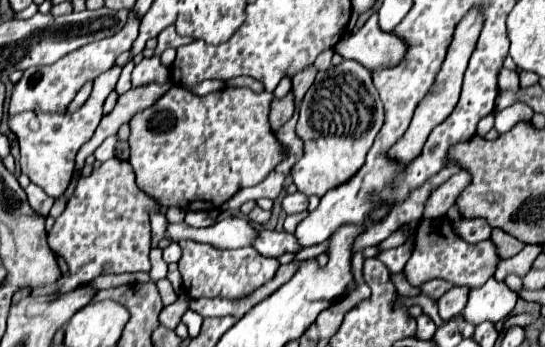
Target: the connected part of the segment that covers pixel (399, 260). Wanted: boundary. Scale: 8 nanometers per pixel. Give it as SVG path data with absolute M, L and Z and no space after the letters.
M408 239L404 245L396 247L396 249L388 249L388 251L382 251L378 255L378 259L390 267L392 273L402 273L404 271L404 265L408 263L408 259L412 257L412 249L414 249L414 239Z

